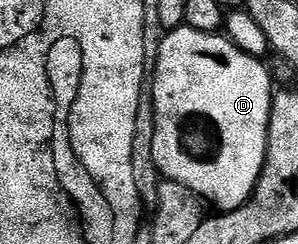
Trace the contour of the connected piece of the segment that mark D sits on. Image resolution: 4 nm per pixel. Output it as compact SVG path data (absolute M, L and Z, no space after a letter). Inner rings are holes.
M185 25L177 31L167 32L163 38L156 51L156 72L152 75L152 111L156 114L156 132L152 135L152 159L156 162L157 169L165 175L165 180L186 185L186 189L200 196L205 204L213 203L217 212L236 211L255 195L260 176L264 174L264 163L268 159L268 122L272 116L274 98L272 79L261 60L242 53L242 49L235 47L223 34L198 33L198 29Z

